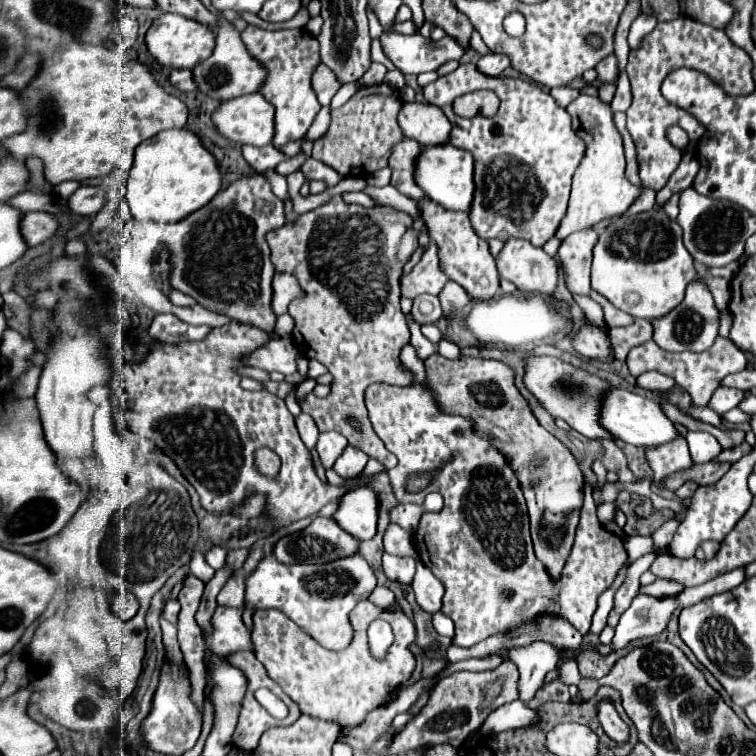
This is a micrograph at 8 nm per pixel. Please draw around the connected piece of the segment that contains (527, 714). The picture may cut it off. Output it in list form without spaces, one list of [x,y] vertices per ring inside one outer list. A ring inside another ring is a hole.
[[[513,701],[507,703],[499,709],[495,709],[493,713],[489,713],[489,717],[485,719],[481,733],[497,733],[497,731],[507,731],[507,729],[519,729],[519,727],[527,727],[529,721],[533,725],[537,713],[529,707],[525,707],[521,701]]]

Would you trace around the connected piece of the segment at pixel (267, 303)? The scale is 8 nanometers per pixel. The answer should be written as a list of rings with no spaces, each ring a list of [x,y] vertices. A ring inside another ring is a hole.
[[[261,175],[231,183],[225,191],[215,195],[207,207],[161,229],[161,241],[171,251],[171,285],[191,295],[199,305],[251,323],[267,331],[271,339],[277,339],[277,315],[271,311],[273,265],[265,235],[279,229],[283,223],[283,201],[271,193],[269,183]]]

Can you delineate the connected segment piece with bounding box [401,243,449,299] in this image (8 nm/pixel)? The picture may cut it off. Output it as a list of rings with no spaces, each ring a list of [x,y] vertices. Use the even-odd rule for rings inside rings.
[[[431,243],[429,249],[423,253],[421,261],[415,265],[415,269],[401,279],[401,293],[409,299],[415,299],[423,293],[441,293],[447,281],[447,275],[439,269],[437,245]]]

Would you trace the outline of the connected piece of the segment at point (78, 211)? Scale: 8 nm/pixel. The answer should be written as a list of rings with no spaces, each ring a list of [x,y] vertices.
[[[79,187],[67,201],[67,207],[75,215],[95,215],[105,205],[105,189]]]

